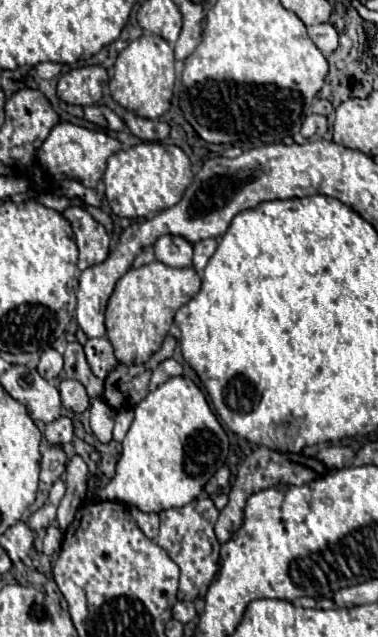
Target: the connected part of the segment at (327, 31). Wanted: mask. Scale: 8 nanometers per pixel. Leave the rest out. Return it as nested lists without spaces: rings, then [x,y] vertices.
[[[332,24],[308,26],[308,34],[310,34],[312,42],[322,50],[324,56],[330,56],[338,48],[338,32]]]

